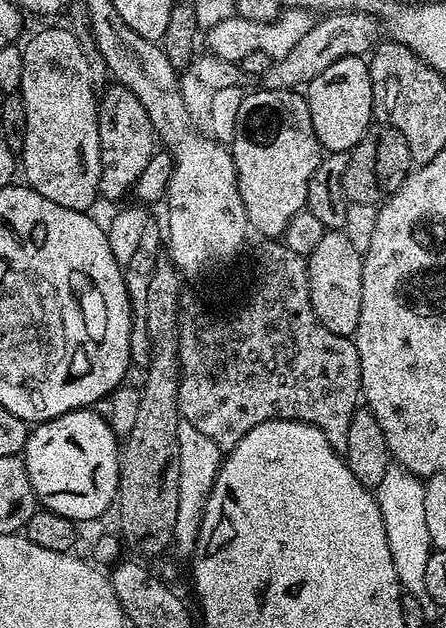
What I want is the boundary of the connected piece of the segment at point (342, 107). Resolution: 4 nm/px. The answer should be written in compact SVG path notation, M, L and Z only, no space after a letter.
M365 57L341 58L336 64L328 64L320 76L316 76L305 87L304 97L312 112L312 128L318 137L318 144L326 152L349 152L362 139L364 132L370 129L374 118L374 97L372 96L372 80L370 68Z

